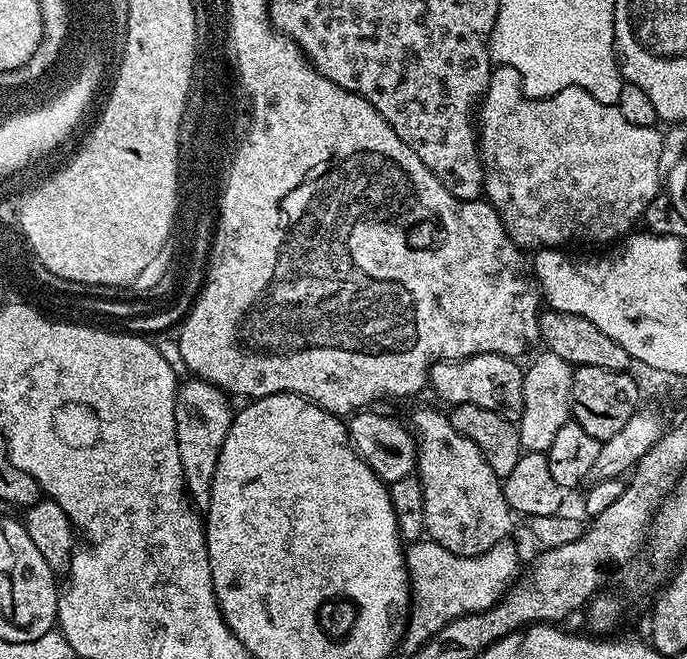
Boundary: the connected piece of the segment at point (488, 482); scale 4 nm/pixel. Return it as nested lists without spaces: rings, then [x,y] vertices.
[[[420,408],[413,414],[412,420],[418,437],[418,477],[424,491],[425,533],[437,544],[459,556],[480,556],[505,543],[511,537],[508,535],[512,532],[514,513],[504,497],[501,477],[490,470],[486,458],[482,458],[482,450],[478,450],[470,438],[454,430],[451,419],[436,408]]]

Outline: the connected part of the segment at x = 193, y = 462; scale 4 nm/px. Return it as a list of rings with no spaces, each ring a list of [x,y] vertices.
[[[207,382],[195,383],[189,386],[188,392],[177,391],[176,437],[187,491],[193,501],[204,502],[212,494],[212,479],[218,466],[218,454],[222,450],[222,442],[226,442],[234,409],[223,391],[217,390]]]

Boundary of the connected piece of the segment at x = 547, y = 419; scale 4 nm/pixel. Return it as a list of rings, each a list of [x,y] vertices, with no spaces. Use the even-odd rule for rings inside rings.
[[[544,350],[541,353],[532,365],[527,365],[524,374],[524,405],[518,413],[520,447],[524,452],[547,453],[558,430],[562,430],[572,416],[573,365],[553,352]]]

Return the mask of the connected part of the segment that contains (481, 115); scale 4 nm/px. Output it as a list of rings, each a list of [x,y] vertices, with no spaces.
[[[497,67],[478,108],[478,143],[480,159],[484,162],[483,195],[499,212],[505,232],[521,249],[559,249],[575,240],[611,245],[627,237],[650,202],[661,195],[660,155],[664,152],[664,140],[658,129],[628,122],[616,104],[598,102],[585,88],[563,88],[553,96],[534,100],[524,92],[516,71]]]

